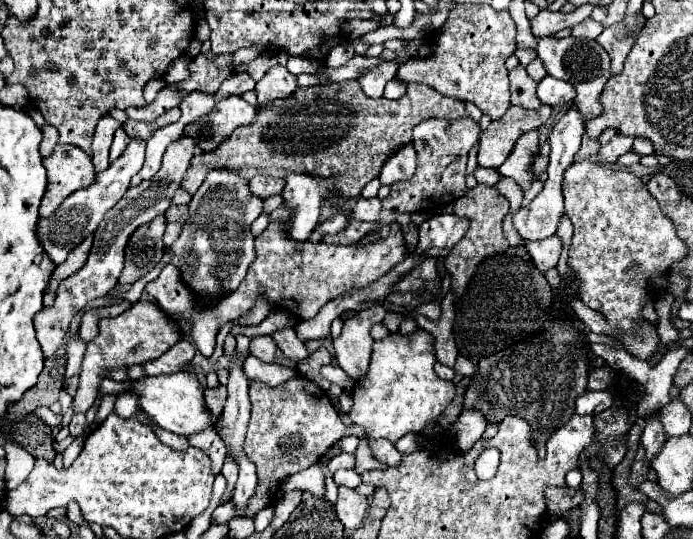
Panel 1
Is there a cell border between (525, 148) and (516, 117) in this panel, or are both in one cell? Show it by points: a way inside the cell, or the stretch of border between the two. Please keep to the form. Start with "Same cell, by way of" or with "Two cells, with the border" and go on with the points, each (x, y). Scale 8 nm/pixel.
Two cells, with the border (497, 169), (505, 162), (515, 142), (523, 134), (537, 129)

